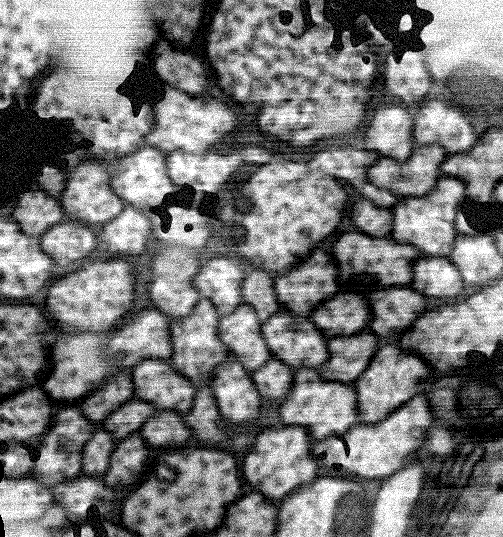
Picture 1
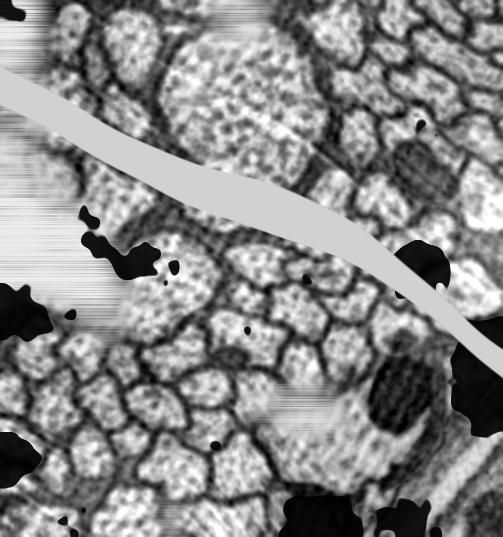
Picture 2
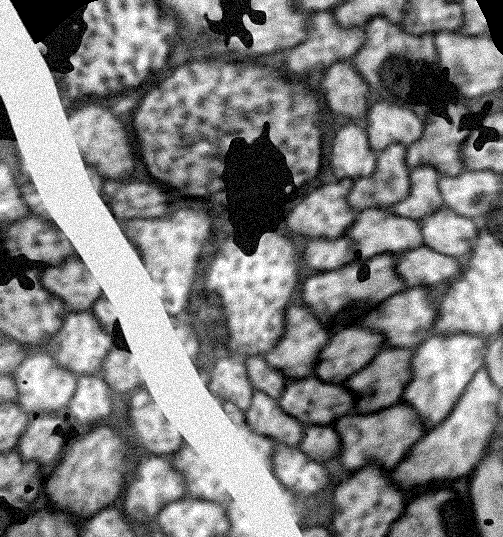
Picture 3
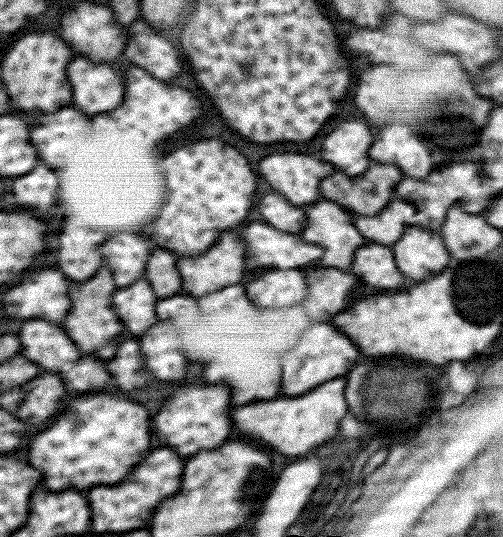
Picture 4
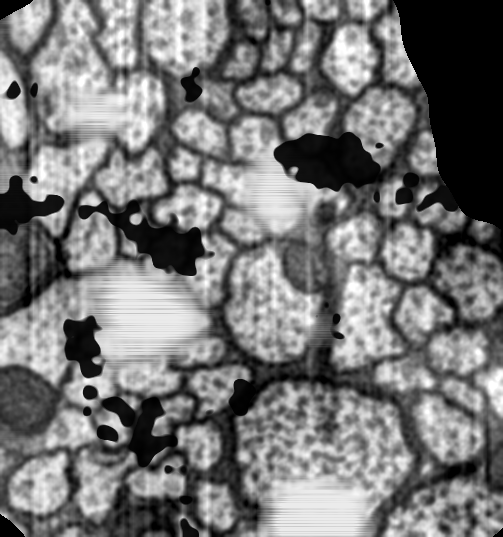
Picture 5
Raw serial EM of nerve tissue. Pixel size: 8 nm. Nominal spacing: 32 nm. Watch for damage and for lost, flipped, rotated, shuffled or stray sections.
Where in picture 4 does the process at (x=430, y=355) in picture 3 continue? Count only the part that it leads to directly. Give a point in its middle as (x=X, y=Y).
(x=322, y=353)

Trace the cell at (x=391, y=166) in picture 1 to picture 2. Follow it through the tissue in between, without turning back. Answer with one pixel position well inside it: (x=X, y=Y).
(x=334, y=276)

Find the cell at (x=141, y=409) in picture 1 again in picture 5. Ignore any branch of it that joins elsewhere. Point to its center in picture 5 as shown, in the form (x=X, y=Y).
(x=275, y=49)

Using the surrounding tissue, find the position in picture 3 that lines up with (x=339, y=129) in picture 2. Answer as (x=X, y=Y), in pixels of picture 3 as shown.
(x=325, y=98)

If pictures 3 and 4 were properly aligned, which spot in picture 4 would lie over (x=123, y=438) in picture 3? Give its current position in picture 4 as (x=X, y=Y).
(x=43, y=240)

